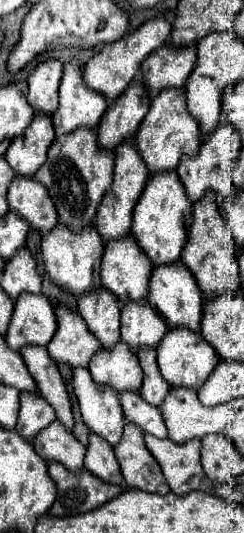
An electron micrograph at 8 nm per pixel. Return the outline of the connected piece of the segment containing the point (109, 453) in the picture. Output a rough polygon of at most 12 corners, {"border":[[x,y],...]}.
{"border":[[89,435],[85,469],[123,485],[113,447]]}

